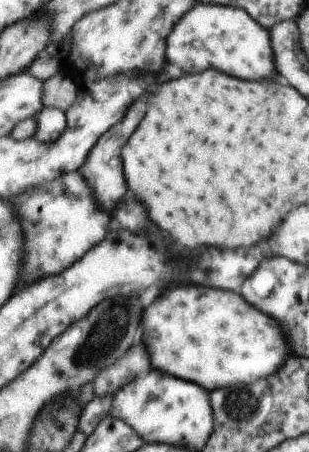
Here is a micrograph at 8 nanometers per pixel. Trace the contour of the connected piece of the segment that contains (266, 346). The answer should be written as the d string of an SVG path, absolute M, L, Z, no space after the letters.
M175 286L159 294L141 314L141 332L151 368L187 382L197 382L197 386L205 386L209 392L239 382L255 382L275 372L287 354L281 332L269 316L247 306L247 302L233 292L203 286Z

